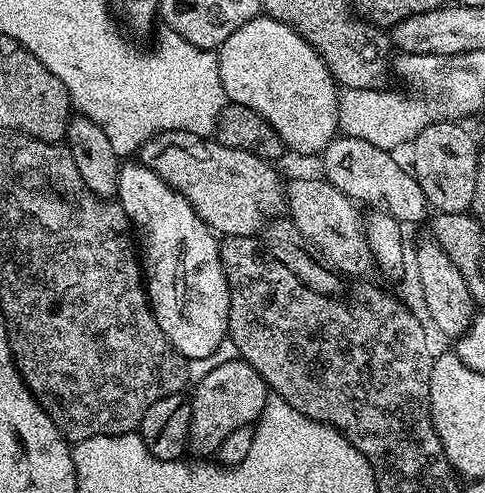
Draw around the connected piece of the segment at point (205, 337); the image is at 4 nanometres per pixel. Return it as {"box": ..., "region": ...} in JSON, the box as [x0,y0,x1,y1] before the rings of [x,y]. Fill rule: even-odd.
{"box":[116,160,230,360],"region":[[[126,160],[121,163],[116,198],[121,202],[124,212],[130,218],[131,227],[136,231],[136,238],[140,243],[140,262],[144,267],[146,293],[164,336],[187,360],[212,357],[217,352],[218,345],[227,341],[230,329],[230,289],[218,251],[219,239],[194,211],[190,201],[173,190],[163,178],[156,176],[156,172],[152,172],[152,168],[148,168],[140,160]]]}

